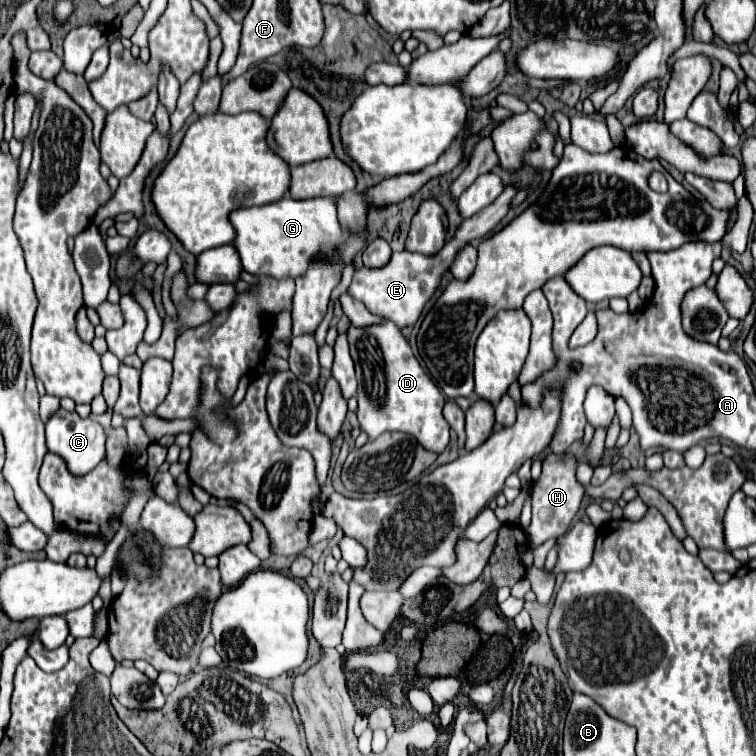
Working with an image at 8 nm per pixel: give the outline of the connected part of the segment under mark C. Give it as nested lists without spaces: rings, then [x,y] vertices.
[[[59,409],[53,413],[45,423],[45,437],[49,451],[61,455],[75,475],[87,473],[87,469],[93,469],[105,457],[106,435],[103,427],[89,418],[79,417],[75,411]]]

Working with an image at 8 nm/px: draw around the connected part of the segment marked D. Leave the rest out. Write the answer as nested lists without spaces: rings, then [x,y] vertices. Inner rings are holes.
[[[393,321],[365,329],[349,327],[349,345],[359,381],[357,419],[361,431],[365,431],[369,439],[377,439],[383,431],[403,431],[415,435],[425,449],[441,453],[449,443],[449,423],[441,413],[445,397],[413,355],[401,329]]]

